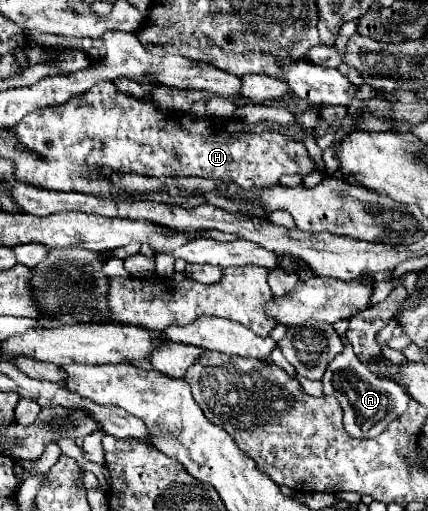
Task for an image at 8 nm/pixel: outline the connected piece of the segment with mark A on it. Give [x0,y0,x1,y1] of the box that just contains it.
[322,337,410,437]

